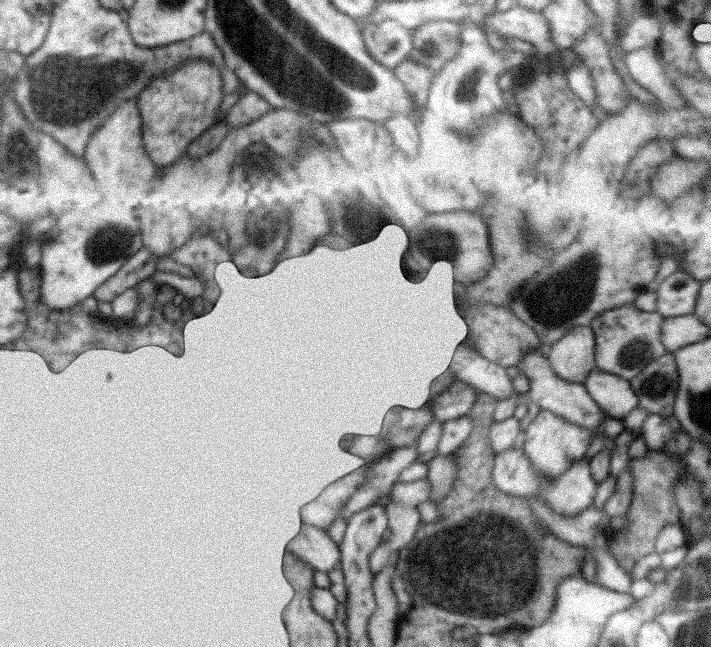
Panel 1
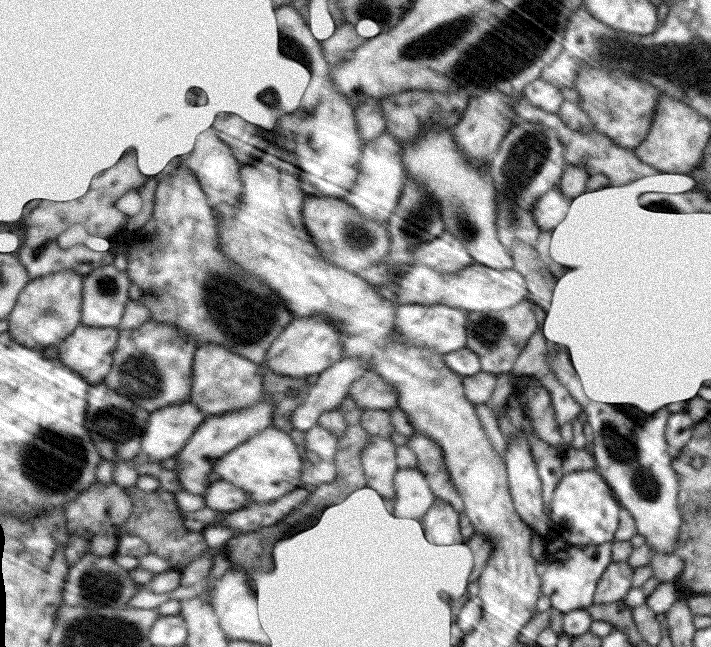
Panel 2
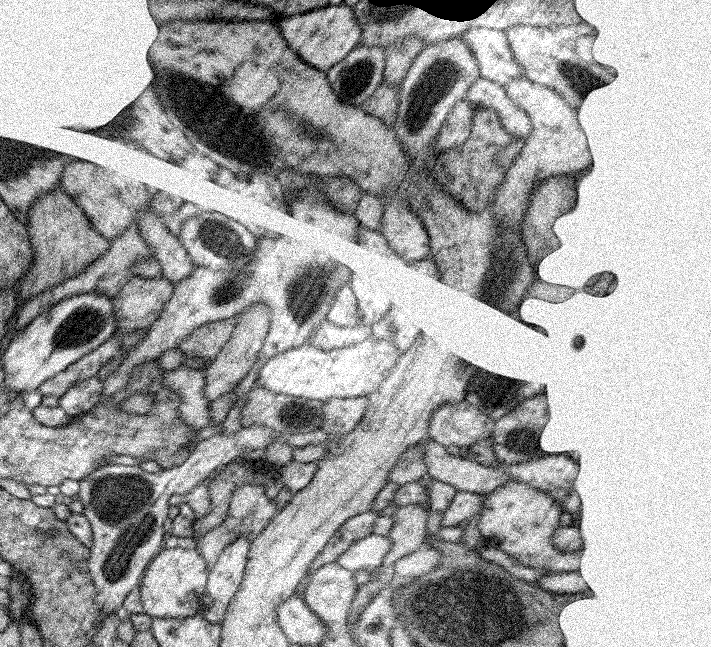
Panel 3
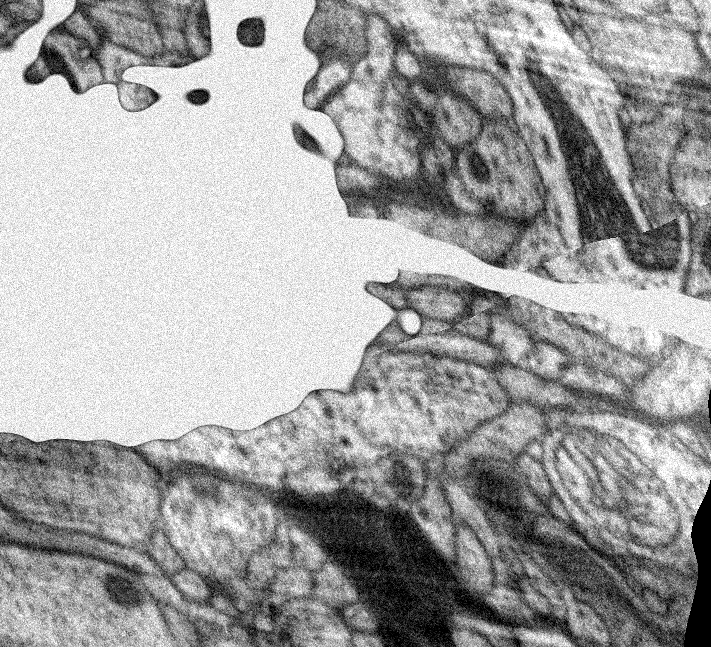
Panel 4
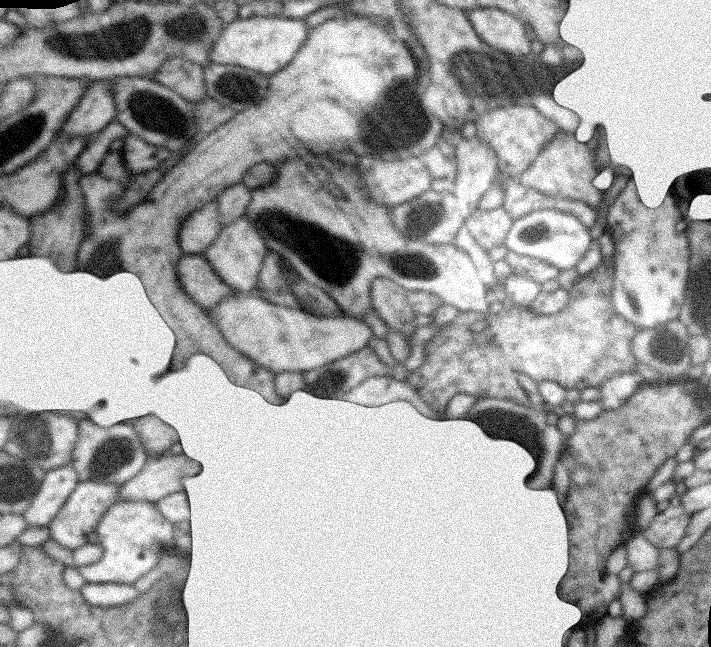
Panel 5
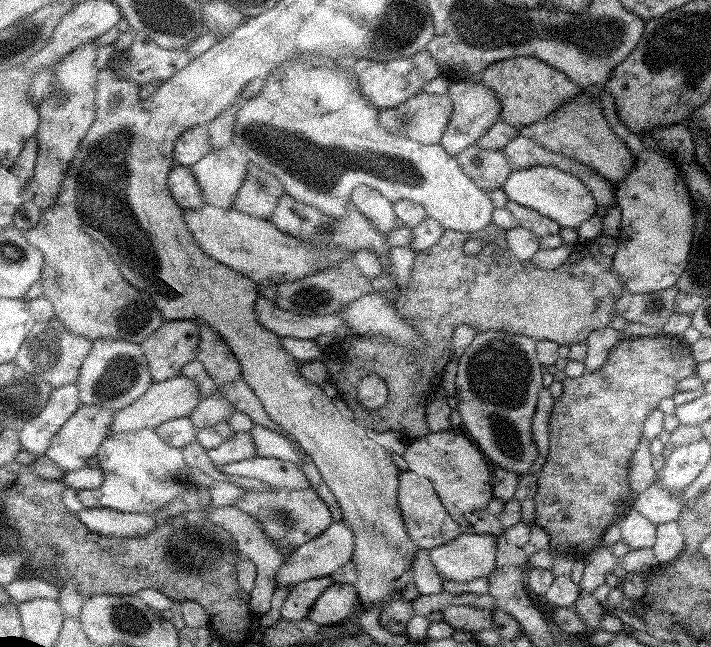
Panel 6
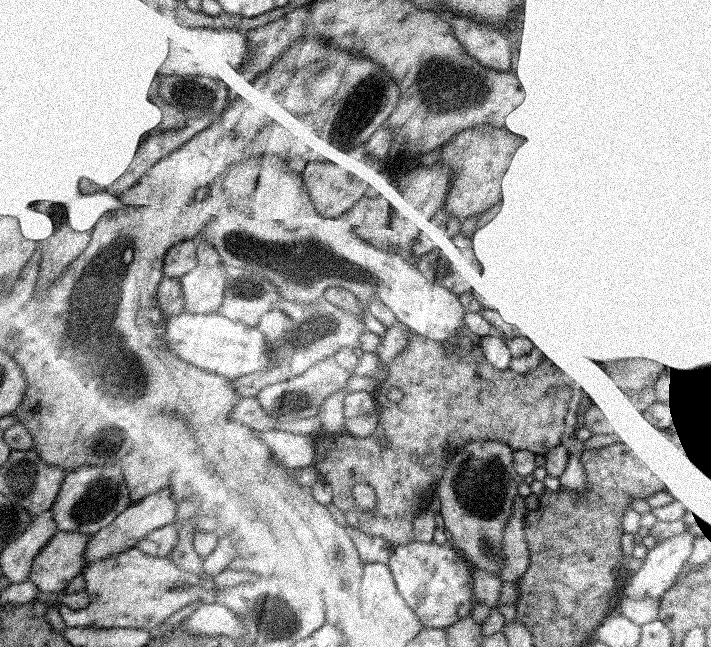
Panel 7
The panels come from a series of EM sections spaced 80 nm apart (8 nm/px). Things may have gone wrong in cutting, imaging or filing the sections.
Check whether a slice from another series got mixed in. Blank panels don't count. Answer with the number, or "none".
4

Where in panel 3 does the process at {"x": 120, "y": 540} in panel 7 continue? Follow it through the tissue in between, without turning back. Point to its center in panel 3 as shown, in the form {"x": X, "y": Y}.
{"x": 465, "y": 476}

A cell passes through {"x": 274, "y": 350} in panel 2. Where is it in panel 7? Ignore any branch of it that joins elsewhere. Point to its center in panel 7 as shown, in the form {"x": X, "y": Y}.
{"x": 149, "y": 467}

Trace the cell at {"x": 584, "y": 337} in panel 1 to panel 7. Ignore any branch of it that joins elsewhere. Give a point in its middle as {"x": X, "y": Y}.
{"x": 91, "y": 498}

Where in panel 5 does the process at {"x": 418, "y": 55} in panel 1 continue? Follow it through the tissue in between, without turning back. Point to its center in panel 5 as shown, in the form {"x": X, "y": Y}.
{"x": 187, "y": 80}

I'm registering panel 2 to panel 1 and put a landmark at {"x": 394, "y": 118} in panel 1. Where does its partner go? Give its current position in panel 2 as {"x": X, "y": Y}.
{"x": 383, "y": 90}

